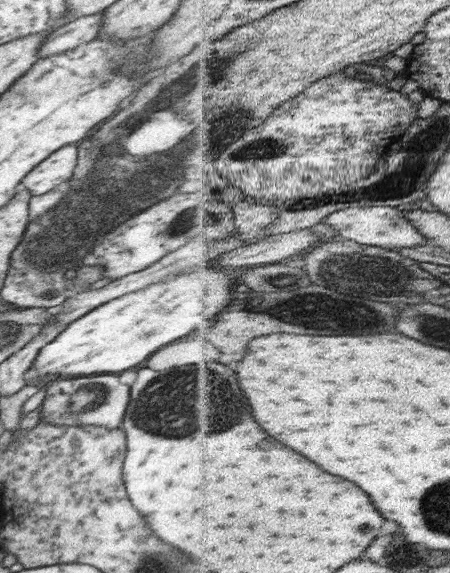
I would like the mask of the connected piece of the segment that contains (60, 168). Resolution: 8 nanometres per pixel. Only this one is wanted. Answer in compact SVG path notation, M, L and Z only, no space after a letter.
M70 144L43 160L29 176L20 182L18 190L29 190L32 195L47 194L74 175L78 162L78 147Z

